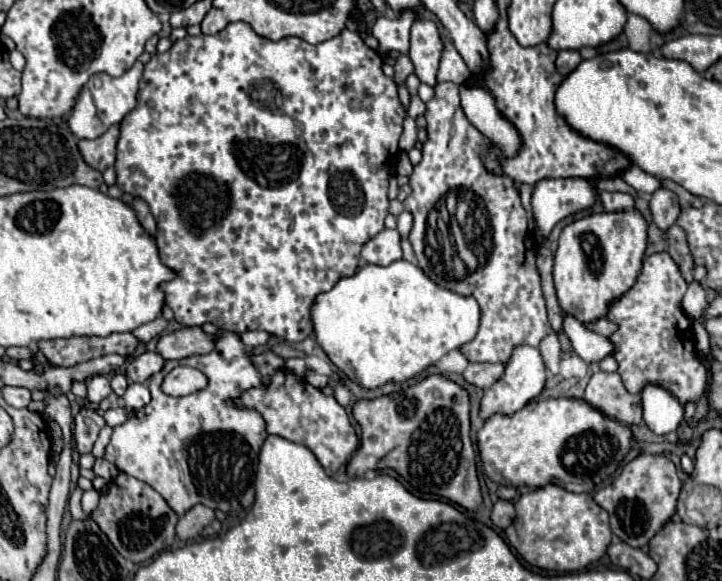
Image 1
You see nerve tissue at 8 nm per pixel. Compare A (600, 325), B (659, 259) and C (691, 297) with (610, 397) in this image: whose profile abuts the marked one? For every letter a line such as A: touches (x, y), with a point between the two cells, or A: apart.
A: apart
B: touches (625, 386)
C: apart

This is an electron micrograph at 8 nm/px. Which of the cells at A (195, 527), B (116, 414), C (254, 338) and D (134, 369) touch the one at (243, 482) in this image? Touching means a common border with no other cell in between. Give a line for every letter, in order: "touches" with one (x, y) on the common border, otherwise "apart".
A: touches (196, 505)
B: touches (122, 423)
C: touches (243, 343)
D: touches (155, 373)

